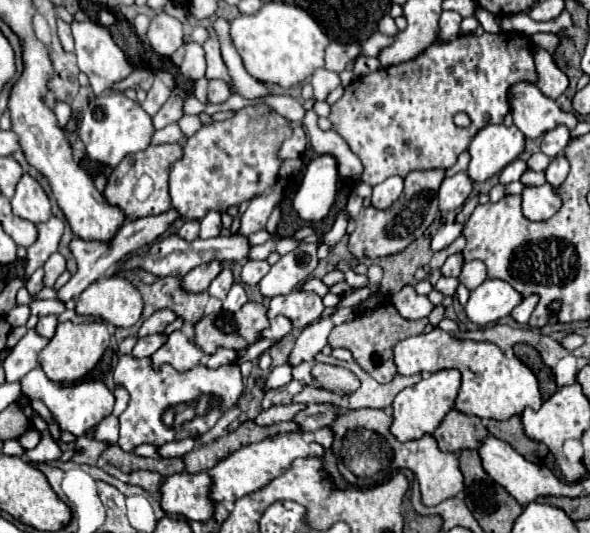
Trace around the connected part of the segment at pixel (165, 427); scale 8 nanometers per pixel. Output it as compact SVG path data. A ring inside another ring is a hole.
M112 335L111 346L118 356L114 369L114 383L124 387L130 395L126 411L120 415L120 439L118 445L124 451L134 451L142 443L160 447L168 441L180 441L186 437L200 437L240 399L244 385L238 365L224 365L220 369L208 369L198 365L186 373L174 371L164 365L160 371L150 369L150 359L132 359L132 355L118 353L118 341Z

